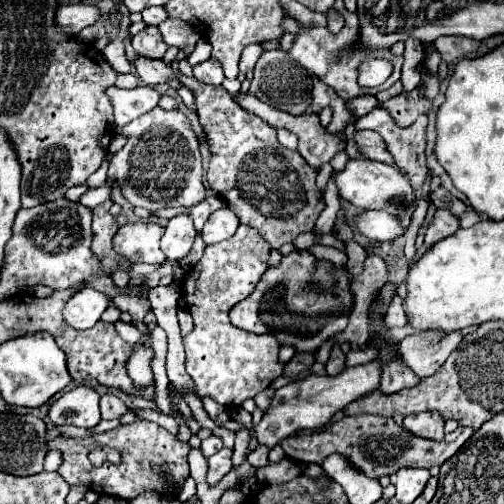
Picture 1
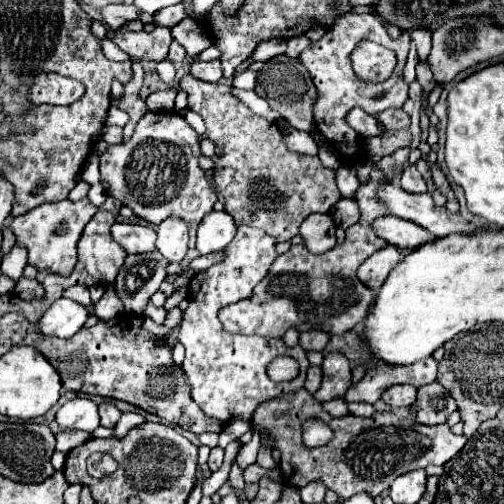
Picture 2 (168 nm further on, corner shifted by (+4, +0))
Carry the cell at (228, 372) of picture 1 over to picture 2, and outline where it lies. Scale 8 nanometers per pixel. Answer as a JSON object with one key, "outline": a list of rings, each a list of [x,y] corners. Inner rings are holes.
{"outline":[[[238,227],[236,237],[224,247],[224,259],[208,269],[204,269],[198,275],[198,289],[192,291],[190,305],[184,311],[182,329],[178,341],[186,349],[186,357],[182,361],[182,371],[186,375],[186,381],[190,385],[192,399],[200,405],[200,409],[222,421],[234,421],[234,419],[250,419],[254,409],[260,401],[278,397],[278,393],[288,393],[290,389],[300,389],[306,379],[308,359],[300,345],[294,349],[288,349],[282,339],[272,337],[260,337],[260,335],[232,335],[222,329],[222,323],[218,319],[218,311],[224,305],[236,303],[238,299],[250,297],[254,285],[266,277],[276,251],[276,241],[266,235],[262,229],[256,227]],[[288,355],[298,361],[300,373],[288,383],[274,383],[268,377],[268,365],[280,357]]]}

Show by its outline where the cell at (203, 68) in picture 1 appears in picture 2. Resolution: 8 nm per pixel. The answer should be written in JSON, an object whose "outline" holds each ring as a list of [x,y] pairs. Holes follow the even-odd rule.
{"outline":[[[194,61],[190,65],[190,73],[200,79],[200,81],[208,81],[208,83],[218,83],[222,79],[222,67],[216,61]]]}

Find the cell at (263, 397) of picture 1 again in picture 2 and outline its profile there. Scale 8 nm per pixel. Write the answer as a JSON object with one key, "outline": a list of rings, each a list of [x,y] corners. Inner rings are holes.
{"outline":[[[306,387],[262,401],[252,415],[252,423],[274,437],[274,447],[282,453],[280,471],[284,485],[304,487],[312,479],[320,479],[342,499],[360,491],[376,497],[384,493],[398,475],[426,465],[444,465],[466,443],[464,435],[454,435],[444,423],[426,427],[418,425],[410,415],[398,417],[390,411],[378,411],[368,419],[356,415],[334,419],[320,407],[320,402],[306,391]],[[308,419],[326,423],[334,431],[334,437],[322,447],[306,447],[302,441],[302,423]]]}

